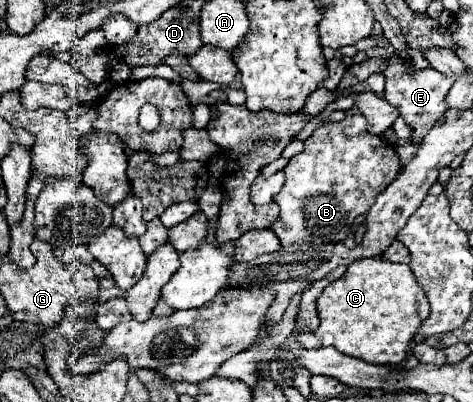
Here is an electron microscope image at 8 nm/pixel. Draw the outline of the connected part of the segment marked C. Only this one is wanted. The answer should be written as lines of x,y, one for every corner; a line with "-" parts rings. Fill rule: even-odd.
376,256
356,260
342,278
330,282
316,300
316,312
320,318
316,338
322,346
334,346
342,354
370,364
398,366
408,354
418,324
430,314
430,304
408,264
394,264

